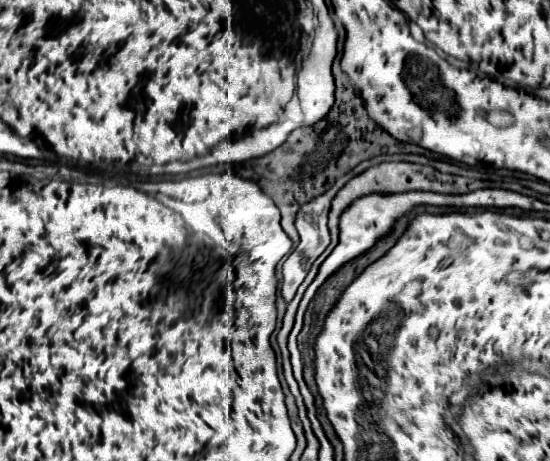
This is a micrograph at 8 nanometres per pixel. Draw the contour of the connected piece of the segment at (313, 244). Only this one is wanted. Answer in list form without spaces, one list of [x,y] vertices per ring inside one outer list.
[[[338,180],[330,190],[326,190],[324,194],[312,198],[310,202],[306,202],[298,214],[296,214],[296,230],[300,234],[300,244],[294,248],[294,252],[286,258],[286,262],[282,264],[282,298],[286,302],[290,302],[298,290],[298,286],[302,284],[302,280],[306,278],[312,262],[326,250],[326,246],[330,244],[330,234],[328,234],[328,210],[330,210],[330,200],[334,198],[334,194],[342,188],[342,180]]]

